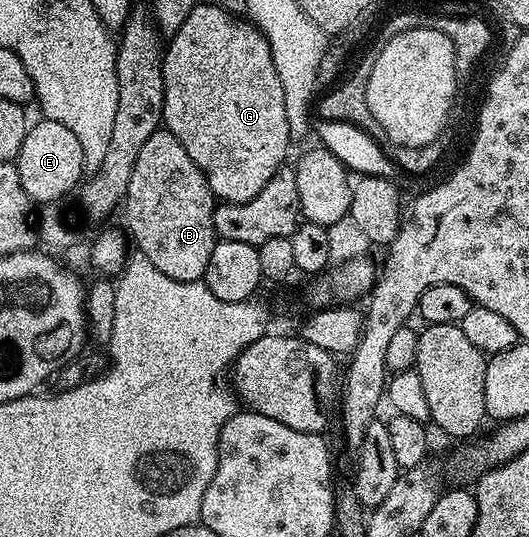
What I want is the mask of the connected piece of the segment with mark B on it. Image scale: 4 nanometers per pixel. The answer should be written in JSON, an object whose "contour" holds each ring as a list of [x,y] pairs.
{"contour":[[[160,129],[145,141],[141,153],[137,153],[137,161],[133,165],[133,173],[129,177],[129,189],[125,200],[127,207],[127,231],[134,250],[139,251],[165,277],[173,277],[173,281],[185,281],[186,283],[200,282],[209,265],[209,253],[213,253],[217,236],[215,234],[215,209],[217,200],[215,194],[209,189],[206,177],[197,169],[193,157],[185,153],[185,145],[173,137],[173,133],[166,129]]]}

